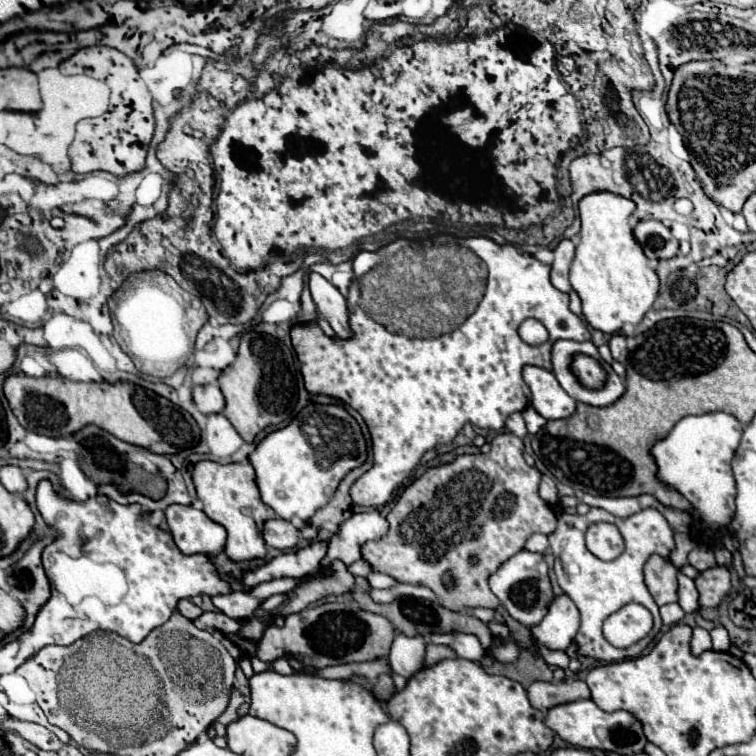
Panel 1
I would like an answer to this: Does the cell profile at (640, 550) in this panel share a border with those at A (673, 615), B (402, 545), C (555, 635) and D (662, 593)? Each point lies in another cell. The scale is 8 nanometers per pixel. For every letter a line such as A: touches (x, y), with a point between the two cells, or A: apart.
A: touches (660, 616)
B: touches (556, 526)
C: touches (572, 600)
D: touches (644, 577)

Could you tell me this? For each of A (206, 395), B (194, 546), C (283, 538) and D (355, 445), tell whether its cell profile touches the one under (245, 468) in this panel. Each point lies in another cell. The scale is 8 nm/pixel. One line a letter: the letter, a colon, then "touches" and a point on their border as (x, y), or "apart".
A: apart
B: touches (219, 525)
C: touches (262, 529)
D: touches (259, 490)

